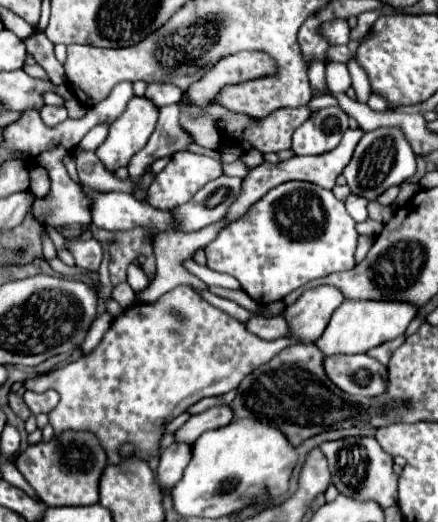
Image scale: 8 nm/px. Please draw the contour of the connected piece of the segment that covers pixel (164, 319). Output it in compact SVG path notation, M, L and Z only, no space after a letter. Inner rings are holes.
M178 286L166 292L154 304L134 304L120 318L114 318L110 330L104 334L102 342L90 354L82 356L76 362L68 362L44 376L24 380L24 388L32 392L52 388L60 394L58 406L48 414L56 438L68 430L74 430L74 432L88 430L96 434L100 444L104 444L104 450L110 462L124 460L118 454L118 446L124 442L136 444L138 450L134 454L144 460L150 460L152 456L158 454L158 442L162 438L164 424L168 424L186 408L190 408L192 404L196 404L198 400L206 396L220 396L230 390L236 390L246 374L256 370L260 364L266 364L268 360L272 360L276 352L282 352L284 348L290 348L292 344L314 344L318 336L324 332L332 312L342 302L344 302L344 296L340 296L340 290L336 290L334 286L310 288L294 304L286 306L284 310L284 318L288 322L288 336L282 336L276 340L262 340L250 334L242 322L232 320L222 310L204 302L190 286ZM174 310L182 314L182 322L180 318L174 316Z

